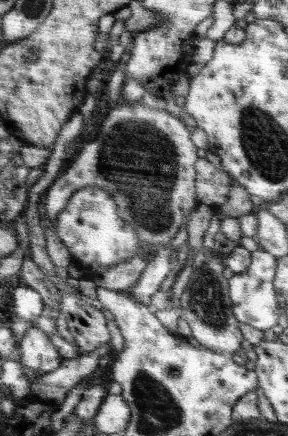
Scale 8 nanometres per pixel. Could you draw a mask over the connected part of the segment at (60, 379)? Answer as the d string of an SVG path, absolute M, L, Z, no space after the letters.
M109 344L102 345L96 351L86 353L76 359L63 358L60 367L54 372L42 375L37 384L65 387L67 390L76 387L87 375L90 376L99 368L100 357L112 353Z

